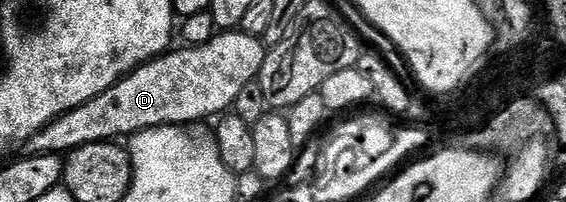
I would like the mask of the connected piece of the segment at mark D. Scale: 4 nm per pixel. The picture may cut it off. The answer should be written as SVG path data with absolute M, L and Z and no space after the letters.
M222 30L202 44L155 56L104 90L104 94L57 116L26 141L25 155L67 154L88 143L117 141L118 136L129 138L146 128L194 126L190 124L197 120L221 117L233 109L240 90L257 81L268 51L262 42L241 30Z

